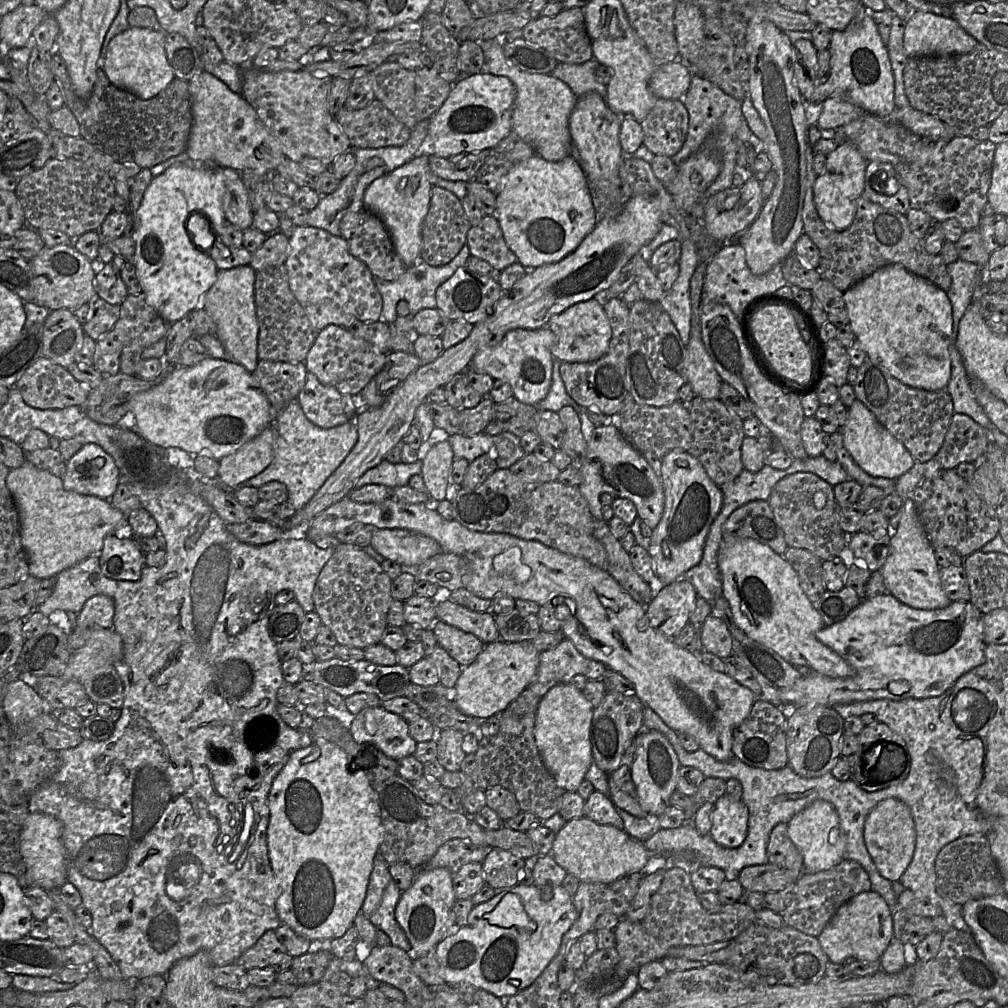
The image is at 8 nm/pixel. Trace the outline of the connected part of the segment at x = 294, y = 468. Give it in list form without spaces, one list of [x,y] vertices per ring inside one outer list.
[[[297,399],[289,402],[275,415],[276,431],[273,459],[269,466],[244,485],[259,488],[271,481],[283,483],[288,490],[288,499],[295,510],[302,509],[322,487],[330,475],[341,465],[358,440],[355,420],[333,428],[321,428],[304,414]]]

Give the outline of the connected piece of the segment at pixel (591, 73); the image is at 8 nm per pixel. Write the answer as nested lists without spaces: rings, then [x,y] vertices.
[[[594,58],[583,64],[559,63],[550,75],[566,83],[577,97],[589,92],[596,92],[606,100],[607,87],[597,80],[595,74],[599,65],[599,62]]]

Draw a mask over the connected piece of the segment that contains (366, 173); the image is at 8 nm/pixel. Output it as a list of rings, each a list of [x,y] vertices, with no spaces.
[[[430,119],[419,122],[412,129],[409,140],[402,146],[380,147],[377,149],[352,148],[356,157],[356,165],[353,170],[342,180],[340,187],[332,194],[322,196],[317,207],[309,211],[309,217],[305,226],[321,228],[334,236],[341,236],[340,223],[349,212],[363,209],[364,194],[369,185],[376,179],[394,171],[409,162],[420,147],[428,139],[428,127]]]

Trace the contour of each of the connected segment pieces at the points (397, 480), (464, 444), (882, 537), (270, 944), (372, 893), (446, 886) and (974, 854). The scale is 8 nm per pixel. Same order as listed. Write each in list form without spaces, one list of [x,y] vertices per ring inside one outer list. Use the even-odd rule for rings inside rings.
[[[382,460],[377,466],[367,470],[355,483],[355,488],[360,488],[369,484],[384,485],[389,489],[398,486],[405,486],[409,479],[422,470],[422,460],[414,463],[389,463]]]
[[[506,431],[496,436],[485,432],[474,436],[460,433],[449,435],[447,440],[452,447],[455,458],[465,458],[468,462],[472,462],[481,455],[493,452],[495,444],[502,438],[506,438]]]
[[[889,527],[878,532],[861,530],[848,537],[848,546],[854,557],[863,559],[871,573],[880,571],[889,555],[891,537],[888,530]]]
[[[267,930],[258,941],[246,950],[235,963],[246,971],[252,968],[270,966],[271,962],[287,952],[278,939],[275,930]]]
[[[378,851],[374,859],[367,893],[361,911],[368,917],[374,913],[381,904],[383,893],[387,885],[393,881],[389,871],[389,863]]]
[[[434,868],[416,871],[416,877],[412,885],[402,892],[395,909],[395,918],[411,944],[410,955],[421,957],[431,953],[438,942],[449,934],[449,929],[455,924],[453,905],[456,900],[453,888],[453,873],[450,870],[446,868]]]
[[[968,835],[945,845],[935,860],[936,889],[941,897],[963,905],[969,900],[1004,895],[1004,883],[986,836]]]

